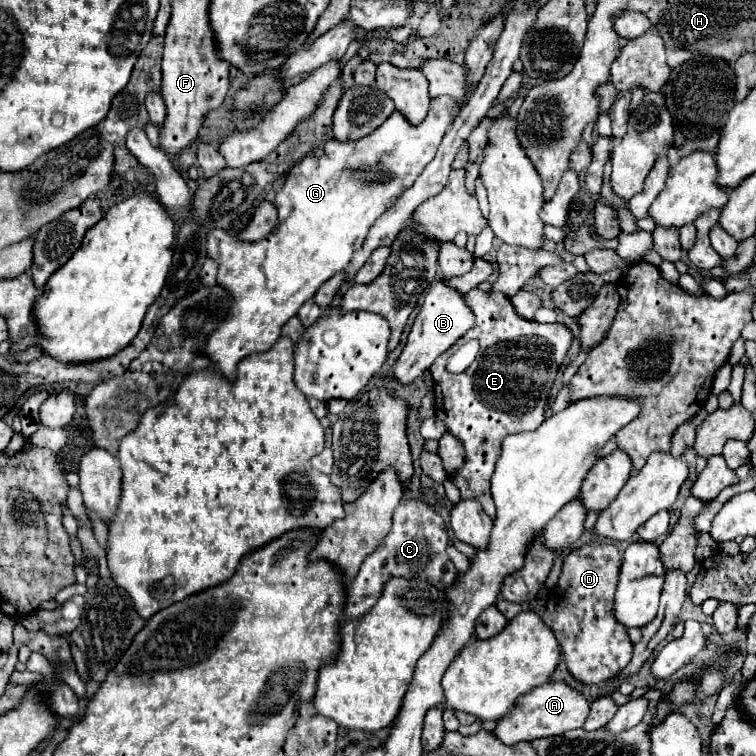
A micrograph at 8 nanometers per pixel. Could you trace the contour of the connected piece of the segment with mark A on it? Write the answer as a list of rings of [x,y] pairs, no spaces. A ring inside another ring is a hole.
[[[549,680],[547,684],[531,690],[527,696],[523,696],[517,702],[517,708],[509,716],[499,720],[499,724],[495,728],[495,736],[505,744],[517,744],[521,740],[529,742],[535,738],[559,736],[567,730],[583,726],[583,722],[589,714],[589,704],[591,702],[587,700],[587,696],[581,694],[579,690],[571,688],[569,684],[565,684],[561,680]]]

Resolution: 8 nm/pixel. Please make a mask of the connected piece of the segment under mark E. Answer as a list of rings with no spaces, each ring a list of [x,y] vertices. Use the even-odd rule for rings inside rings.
[[[473,288],[467,296],[469,306],[475,312],[475,328],[471,332],[467,332],[455,346],[451,346],[447,352],[443,352],[443,356],[439,356],[439,360],[435,360],[435,364],[429,368],[433,382],[435,382],[435,400],[437,400],[437,418],[445,422],[447,432],[453,434],[457,440],[463,442],[465,448],[465,460],[461,464],[461,468],[457,472],[451,474],[451,482],[461,490],[461,498],[471,498],[477,500],[483,510],[487,512],[487,516],[491,520],[495,520],[495,504],[491,500],[491,476],[493,476],[493,468],[495,462],[499,460],[499,452],[501,452],[501,442],[503,436],[515,434],[515,432],[525,432],[525,430],[535,430],[541,426],[541,422],[545,420],[545,408],[549,406],[549,396],[545,394],[549,390],[549,380],[543,380],[543,384],[531,380],[531,376],[535,378],[535,370],[533,368],[541,368],[541,366],[555,366],[559,370],[567,350],[571,348],[573,342],[573,332],[569,326],[565,324],[539,324],[539,322],[529,322],[523,320],[515,310],[511,300],[503,294],[503,292],[485,292],[479,288]],[[469,340],[479,340],[481,350],[475,358],[475,362],[461,374],[451,374],[445,364],[449,360],[449,356],[453,356],[457,352],[457,348]]]

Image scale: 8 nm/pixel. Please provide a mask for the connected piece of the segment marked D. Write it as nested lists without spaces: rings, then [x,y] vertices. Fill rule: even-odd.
[[[613,542],[583,544],[565,556],[559,582],[545,606],[543,622],[555,632],[569,672],[585,684],[601,684],[615,678],[631,660],[633,642],[613,612],[619,570],[621,556]]]

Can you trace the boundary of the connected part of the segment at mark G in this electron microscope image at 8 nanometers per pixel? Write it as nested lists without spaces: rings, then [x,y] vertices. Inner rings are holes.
[[[439,96],[431,100],[429,114],[421,124],[411,124],[401,112],[389,116],[375,132],[363,136],[363,140],[355,142],[337,142],[327,140],[323,146],[323,156],[305,156],[305,160],[297,162],[287,180],[283,190],[275,196],[275,208],[279,210],[279,222],[275,230],[259,240],[259,242],[243,242],[231,238],[225,230],[211,230],[207,234],[207,254],[211,260],[217,262],[219,274],[217,284],[233,294],[233,304],[229,306],[229,318],[223,322],[215,332],[211,332],[207,340],[205,354],[211,362],[221,370],[227,378],[235,378],[237,362],[249,354],[267,352],[277,338],[281,336],[281,326],[297,314],[297,310],[315,296],[317,288],[327,282],[333,274],[343,272],[351,262],[351,256],[363,248],[363,240],[371,230],[371,224],[387,210],[395,200],[417,180],[423,168],[435,158],[435,152],[451,128],[453,118],[461,110],[457,100],[449,96]]]

